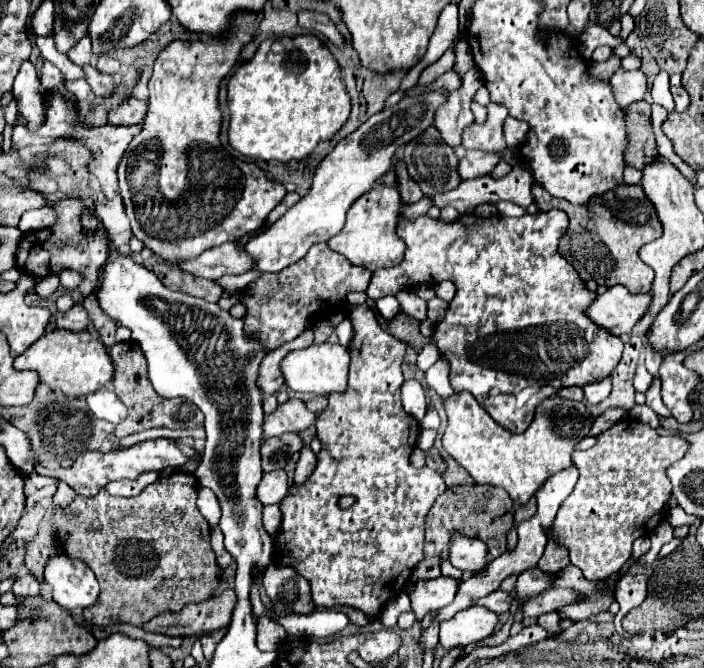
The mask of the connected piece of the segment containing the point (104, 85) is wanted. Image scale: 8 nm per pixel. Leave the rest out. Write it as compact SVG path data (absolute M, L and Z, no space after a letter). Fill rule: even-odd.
M82 66L82 70L84 70L84 78L88 80L88 84L96 96L102 96L102 98L112 96L114 82L112 82L110 74L100 74L94 66Z

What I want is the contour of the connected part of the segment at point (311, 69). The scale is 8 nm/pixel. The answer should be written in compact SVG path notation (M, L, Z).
M302 34L302 36L296 36L296 38L268 38L264 40L256 54L252 56L252 60L244 62L234 74L232 78L228 80L228 108L230 108L230 128L228 128L228 140L230 140L230 146L234 150L238 150L240 154L244 154L246 158L252 158L252 160L266 160L266 162L288 162L292 158L296 160L302 160L306 156L310 156L314 152L314 148L318 146L320 140L330 140L340 128L342 124L348 120L348 114L350 114L350 98L344 90L344 84L342 84L342 78L340 78L340 66L336 62L336 58L332 56L332 52L320 42L320 38L312 36L312 34Z

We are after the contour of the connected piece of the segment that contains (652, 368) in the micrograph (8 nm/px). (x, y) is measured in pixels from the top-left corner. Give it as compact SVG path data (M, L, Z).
M644 346L644 364L646 364L646 368L648 368L648 372L650 372L652 376L658 376L660 362L662 362L660 352L652 350L652 346Z

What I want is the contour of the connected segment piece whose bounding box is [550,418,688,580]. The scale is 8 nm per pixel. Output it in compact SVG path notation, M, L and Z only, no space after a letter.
M624 418L612 428L596 436L596 444L588 450L576 450L572 462L580 470L574 492L560 504L554 518L550 536L556 544L568 550L570 562L584 572L586 580L604 580L618 572L620 566L630 558L632 542L640 536L650 536L652 530L666 516L666 500L672 494L666 470L670 464L680 460L688 450L688 442L682 434L658 434L648 424L634 418Z

